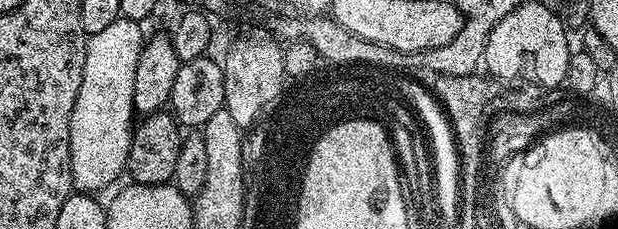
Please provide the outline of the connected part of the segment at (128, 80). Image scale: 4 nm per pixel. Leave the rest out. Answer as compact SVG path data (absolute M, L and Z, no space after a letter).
M121 16L115 23L110 23L103 31L88 34L85 43L85 66L83 67L83 83L79 87L79 95L75 99L75 107L71 111L69 124L69 150L71 151L71 171L73 172L74 190L90 195L96 189L105 189L120 173L126 172L129 163L129 148L135 128L135 63L139 63L143 36L142 26L136 21L129 21Z

